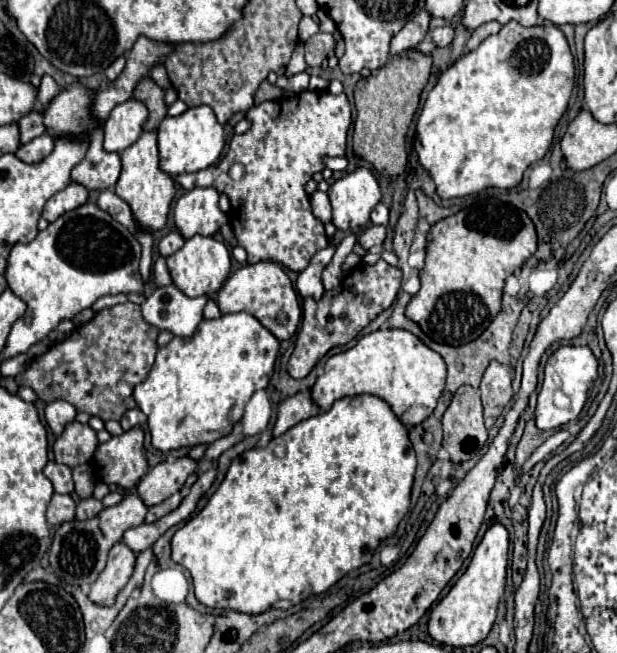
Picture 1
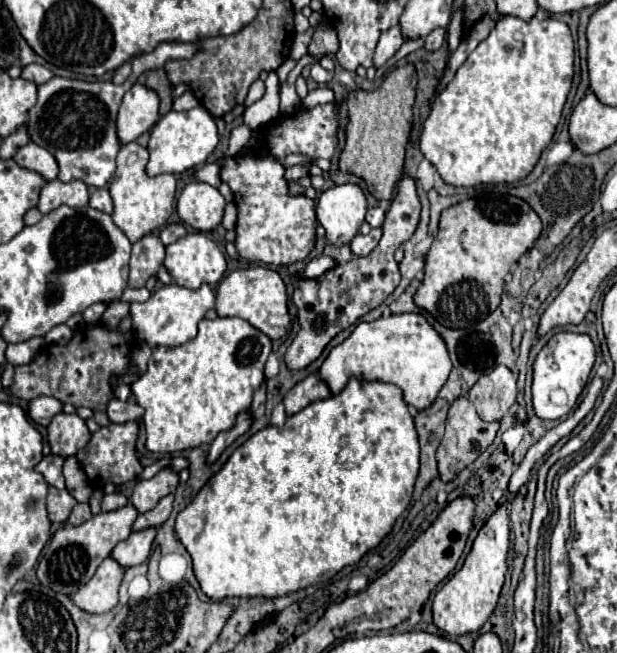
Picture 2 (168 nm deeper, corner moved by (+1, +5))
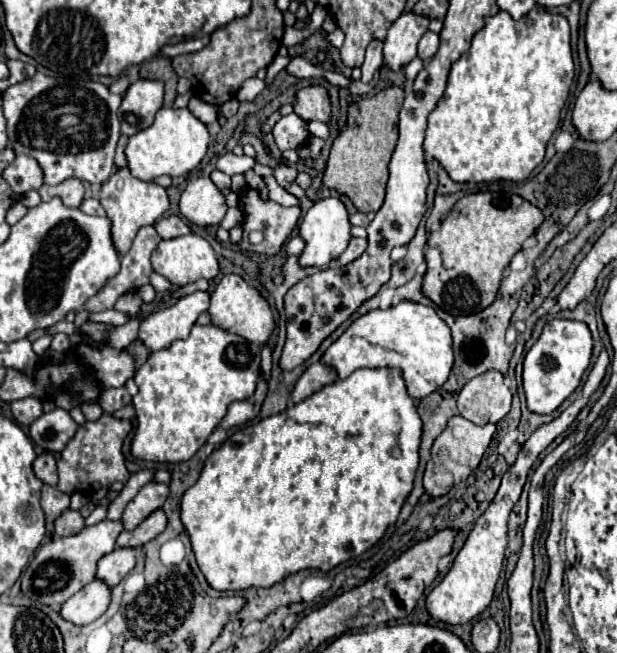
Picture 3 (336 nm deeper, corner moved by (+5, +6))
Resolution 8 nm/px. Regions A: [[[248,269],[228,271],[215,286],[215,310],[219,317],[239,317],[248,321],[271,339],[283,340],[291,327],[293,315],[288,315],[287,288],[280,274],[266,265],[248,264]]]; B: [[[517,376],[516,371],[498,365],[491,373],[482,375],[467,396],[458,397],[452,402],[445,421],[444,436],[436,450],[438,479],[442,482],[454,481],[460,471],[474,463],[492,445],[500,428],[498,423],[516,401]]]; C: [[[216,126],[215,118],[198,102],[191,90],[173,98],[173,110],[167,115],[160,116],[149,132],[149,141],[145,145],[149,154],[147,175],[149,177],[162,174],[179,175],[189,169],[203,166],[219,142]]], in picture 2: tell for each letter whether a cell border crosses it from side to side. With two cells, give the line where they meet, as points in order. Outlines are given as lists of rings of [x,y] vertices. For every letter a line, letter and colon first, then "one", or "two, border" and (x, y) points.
A: one
B: two, border (467, 396), (466, 398), (474, 407), (475, 412), (483, 420), (497, 423)
C: two, border (200, 104), (187, 110), (173, 110)

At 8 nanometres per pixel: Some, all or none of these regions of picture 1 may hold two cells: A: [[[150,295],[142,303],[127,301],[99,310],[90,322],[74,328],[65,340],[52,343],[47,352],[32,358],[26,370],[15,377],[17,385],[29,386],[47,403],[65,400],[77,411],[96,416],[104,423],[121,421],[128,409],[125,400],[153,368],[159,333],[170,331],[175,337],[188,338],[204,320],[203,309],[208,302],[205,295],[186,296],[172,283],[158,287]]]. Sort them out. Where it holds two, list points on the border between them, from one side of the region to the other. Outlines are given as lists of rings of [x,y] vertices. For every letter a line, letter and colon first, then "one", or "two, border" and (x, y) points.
A: two, border (140, 303), (142, 317), (162, 330)

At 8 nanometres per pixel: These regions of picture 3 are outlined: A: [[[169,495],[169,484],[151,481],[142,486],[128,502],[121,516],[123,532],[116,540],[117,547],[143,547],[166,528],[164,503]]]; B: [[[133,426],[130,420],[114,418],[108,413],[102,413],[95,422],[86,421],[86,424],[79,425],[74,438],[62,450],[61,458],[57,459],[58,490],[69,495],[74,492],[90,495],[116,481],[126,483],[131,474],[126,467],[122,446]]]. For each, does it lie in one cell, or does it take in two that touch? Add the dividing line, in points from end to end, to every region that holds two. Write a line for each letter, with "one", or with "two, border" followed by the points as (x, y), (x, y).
A: two, border (162, 509), (154, 509), (135, 527), (125, 529)
B: one

